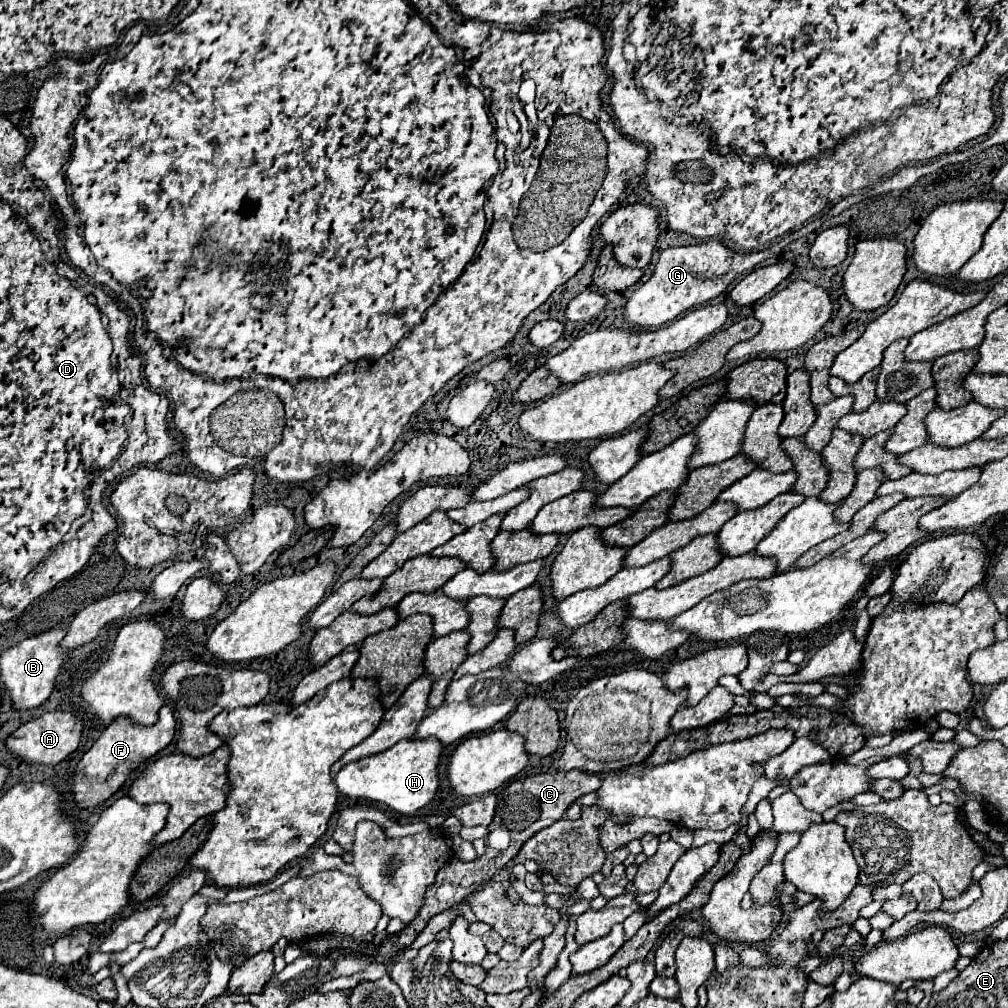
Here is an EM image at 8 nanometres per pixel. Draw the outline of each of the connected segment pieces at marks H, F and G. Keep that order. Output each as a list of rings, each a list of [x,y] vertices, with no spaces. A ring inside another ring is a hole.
[[[409,739],[399,741],[391,749],[365,757],[341,767],[335,777],[339,793],[355,799],[371,799],[385,803],[401,815],[413,815],[435,797],[439,789],[439,759],[443,745],[439,739]]]
[[[165,705],[159,711],[159,721],[151,727],[143,727],[137,723],[131,723],[129,717],[117,717],[97,739],[97,743],[83,755],[81,763],[78,763],[77,775],[72,787],[75,788],[75,801],[79,807],[95,807],[103,801],[107,801],[115,791],[123,787],[127,777],[133,769],[143,765],[147,759],[157,755],[161,749],[165,749],[177,733],[177,719],[173,715],[173,707]]]
[[[705,241],[699,245],[685,245],[685,247],[669,247],[661,251],[655,275],[643,283],[633,297],[625,303],[625,321],[635,327],[661,327],[687,309],[695,309],[705,305],[707,301],[719,297],[727,291],[727,287],[739,279],[741,275],[753,271],[761,261],[773,257],[773,249],[757,251],[757,253],[737,253],[729,249],[721,241]]]

